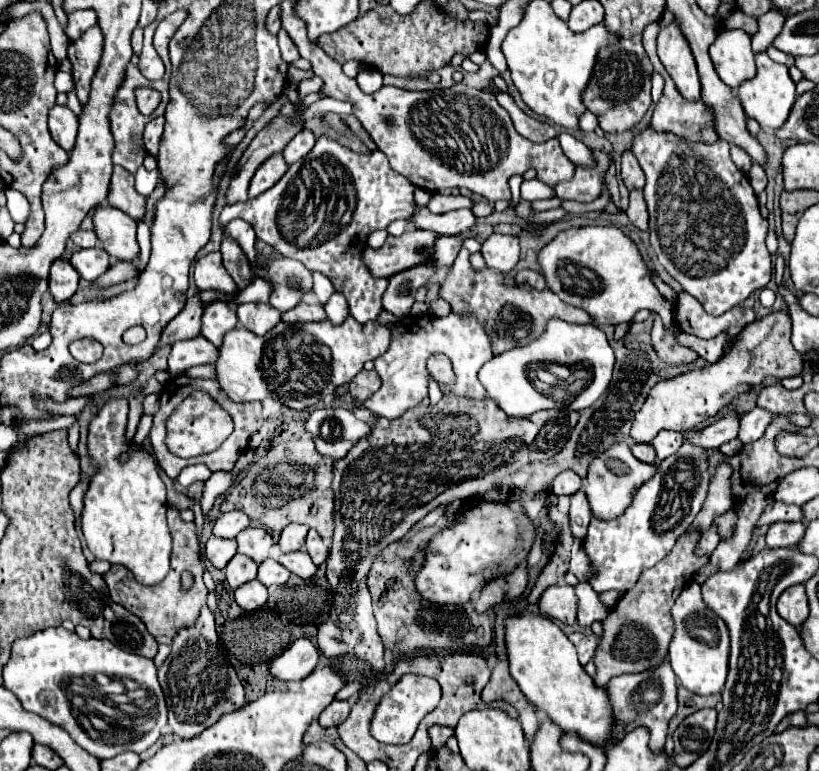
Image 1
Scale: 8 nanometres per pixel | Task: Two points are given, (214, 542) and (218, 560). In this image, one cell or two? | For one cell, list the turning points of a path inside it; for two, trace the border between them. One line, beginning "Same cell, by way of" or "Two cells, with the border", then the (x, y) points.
Same cell, by way of (218, 551)

